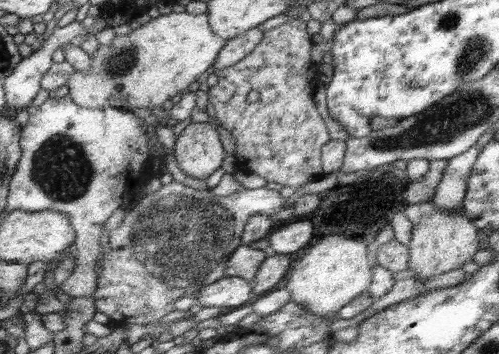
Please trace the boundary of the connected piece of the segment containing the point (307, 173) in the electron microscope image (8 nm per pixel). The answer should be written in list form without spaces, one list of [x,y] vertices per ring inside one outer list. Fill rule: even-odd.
[[[299,18],[287,21],[263,33],[263,39],[257,47],[235,65],[218,69],[217,84],[210,86],[209,103],[215,110],[215,119],[219,119],[222,126],[233,134],[235,139],[236,172],[258,175],[266,182],[274,182],[284,187],[301,189],[304,185],[317,181],[321,177],[322,148],[325,137],[329,139],[329,131],[325,129],[325,121],[319,115],[313,93],[317,87],[317,79],[309,81],[307,87],[307,73],[317,73],[311,65],[311,35],[305,31],[305,22]],[[253,91],[259,92],[259,101],[247,103],[246,95]]]

